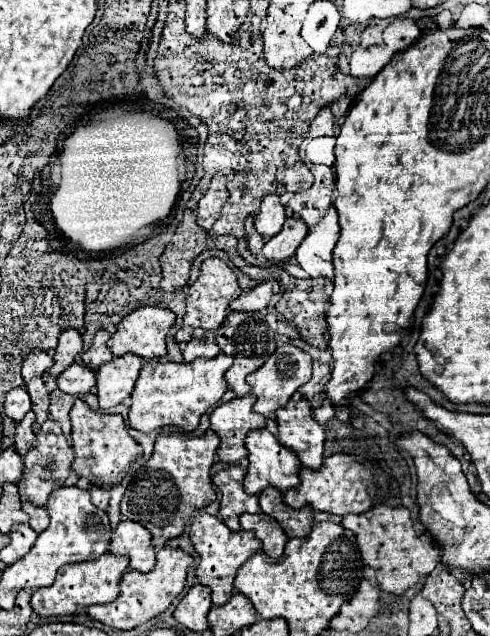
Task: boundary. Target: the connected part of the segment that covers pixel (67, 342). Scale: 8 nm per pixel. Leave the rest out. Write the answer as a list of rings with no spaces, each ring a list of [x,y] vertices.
[[[70,328],[70,330],[64,330],[58,338],[58,346],[56,346],[56,352],[54,352],[54,366],[48,370],[50,376],[58,376],[62,374],[76,358],[76,354],[82,352],[82,336],[78,330]]]

